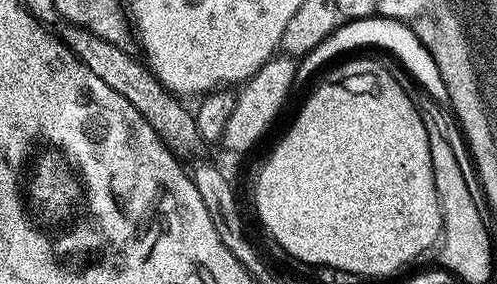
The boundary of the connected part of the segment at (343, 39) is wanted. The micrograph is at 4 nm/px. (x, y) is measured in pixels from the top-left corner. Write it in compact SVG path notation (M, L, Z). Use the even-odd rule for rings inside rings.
M371 17L343 22L335 27L333 33L327 39L320 41L320 45L316 45L316 49L312 49L308 54L301 56L294 73L295 84L302 85L302 83L308 82L318 70L321 72L327 66L325 63L329 59L335 58L334 60L337 60L339 57L361 52L358 51L361 47L383 47L384 50L391 51L406 66L407 73L431 95L427 96L435 104L442 105L447 102L448 91L445 89L444 80L436 67L436 62L434 62L432 55L428 53L428 49L417 39L412 27L402 22L401 19ZM337 55L342 56L337 57Z

